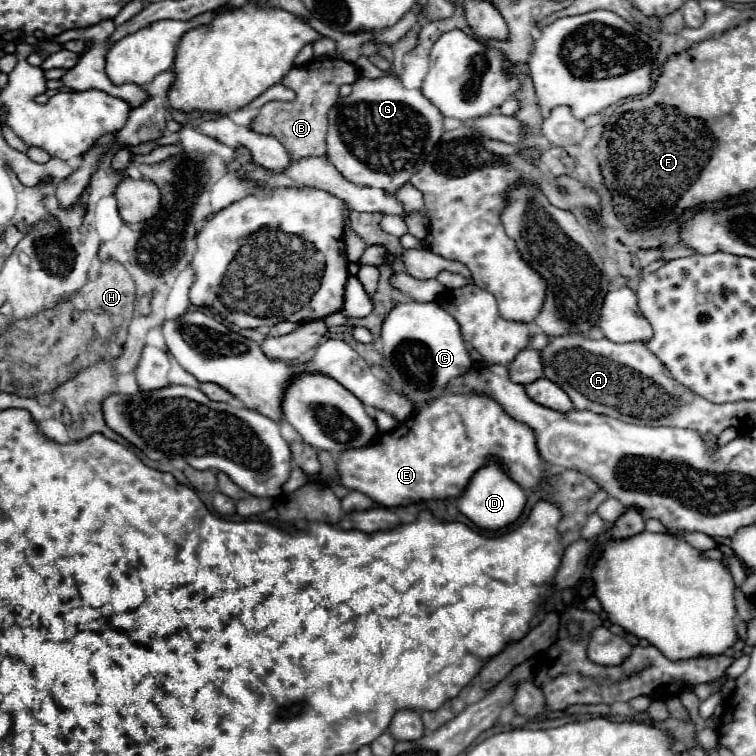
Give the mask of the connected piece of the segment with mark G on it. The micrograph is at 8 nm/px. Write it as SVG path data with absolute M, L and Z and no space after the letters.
M359 77L353 93L339 97L329 111L327 159L351 183L395 193L413 173L421 171L441 135L443 115L419 89L407 89L397 77Z

